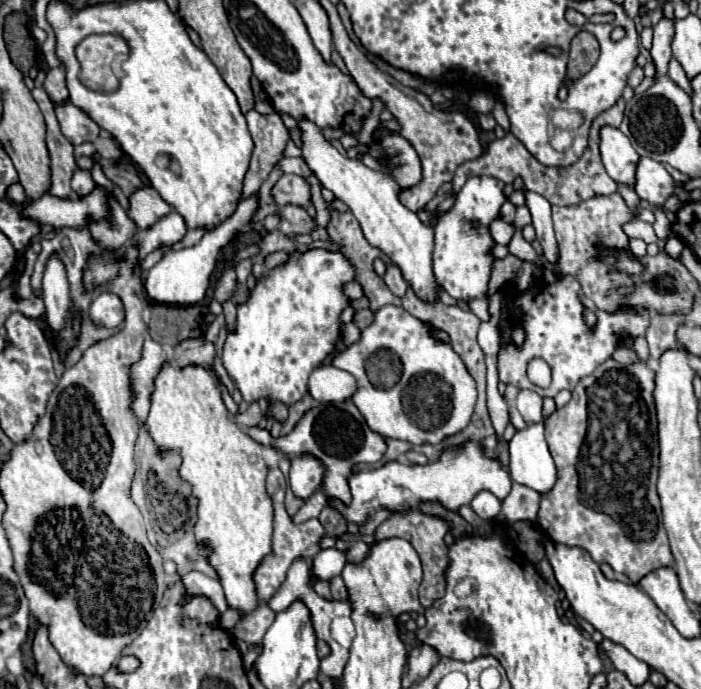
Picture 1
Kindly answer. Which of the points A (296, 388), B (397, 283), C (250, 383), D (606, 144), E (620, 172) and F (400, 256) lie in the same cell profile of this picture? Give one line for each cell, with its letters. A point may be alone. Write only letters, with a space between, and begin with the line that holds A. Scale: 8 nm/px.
A C
B
D E
F

